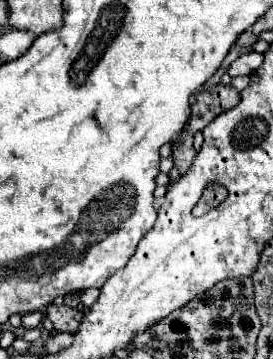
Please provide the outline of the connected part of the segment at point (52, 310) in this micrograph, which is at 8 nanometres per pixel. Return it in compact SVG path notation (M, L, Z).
M51 304L47 310L47 318L53 322L53 326L61 332L71 332L75 334L79 330L79 324L83 320L83 312L79 308L69 308L69 306L55 306Z

